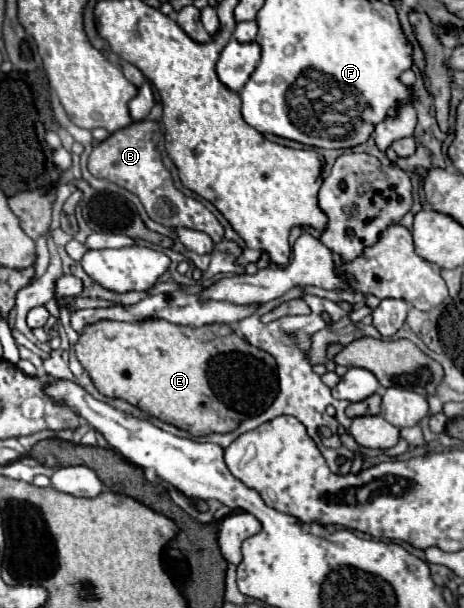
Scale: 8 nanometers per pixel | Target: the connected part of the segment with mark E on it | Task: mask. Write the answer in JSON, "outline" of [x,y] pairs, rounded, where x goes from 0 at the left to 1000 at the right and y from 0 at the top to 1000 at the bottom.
{"outline":[[[338,523],[287,533],[222,526],[183,539],[162,566],[162,579],[166,592],[192,612],[205,638],[222,651],[261,655],[360,697],[412,711],[416,717],[502,711],[528,688],[567,681],[601,648],[593,589],[571,576],[541,569],[494,533],[416,539]]]}

